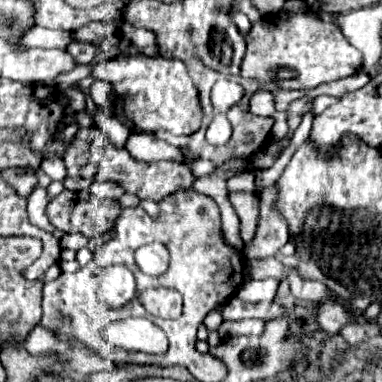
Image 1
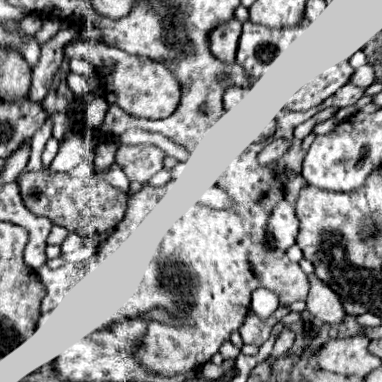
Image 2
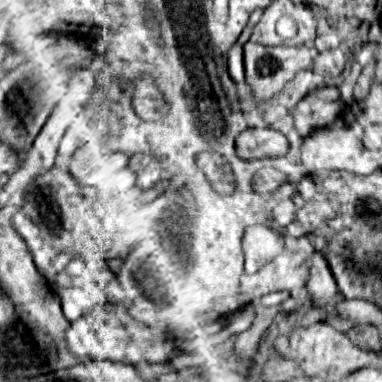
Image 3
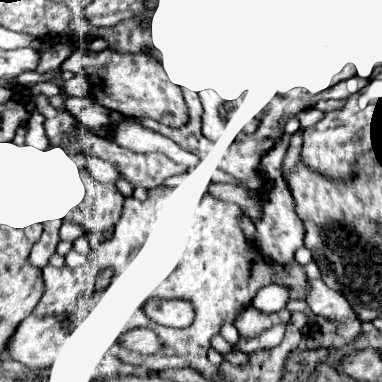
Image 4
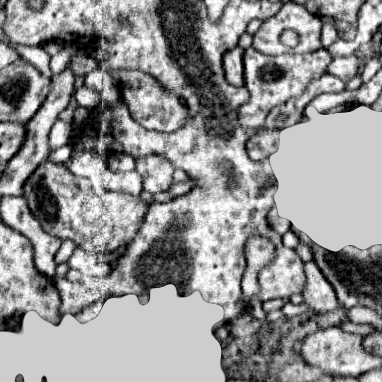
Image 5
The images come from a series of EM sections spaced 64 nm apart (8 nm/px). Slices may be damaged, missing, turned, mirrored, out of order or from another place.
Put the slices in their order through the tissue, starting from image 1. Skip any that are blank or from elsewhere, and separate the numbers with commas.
1, 4, 2, 5, 3

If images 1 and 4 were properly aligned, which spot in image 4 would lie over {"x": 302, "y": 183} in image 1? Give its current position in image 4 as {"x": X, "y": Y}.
{"x": 305, "y": 184}

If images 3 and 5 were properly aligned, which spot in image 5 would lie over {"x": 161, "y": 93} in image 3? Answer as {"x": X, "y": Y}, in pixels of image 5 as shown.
{"x": 160, "y": 101}

